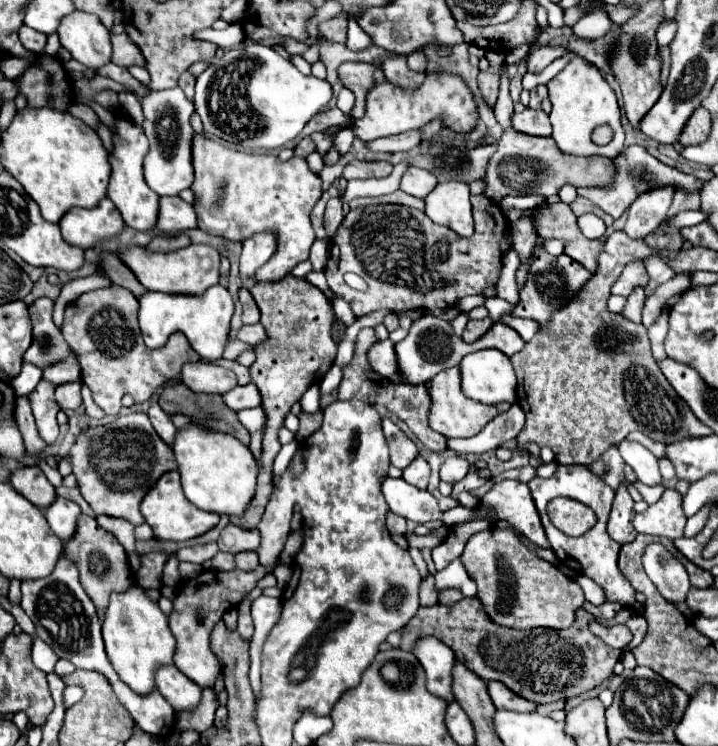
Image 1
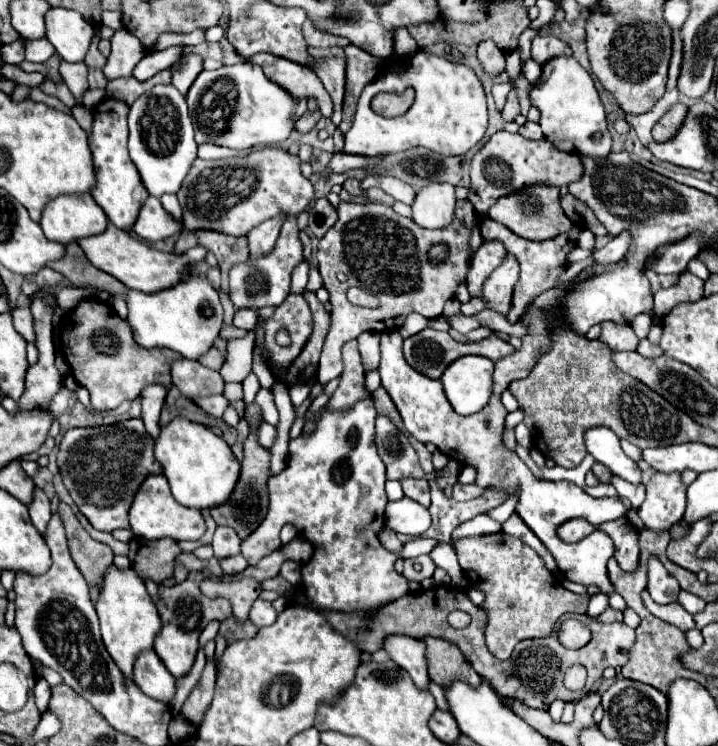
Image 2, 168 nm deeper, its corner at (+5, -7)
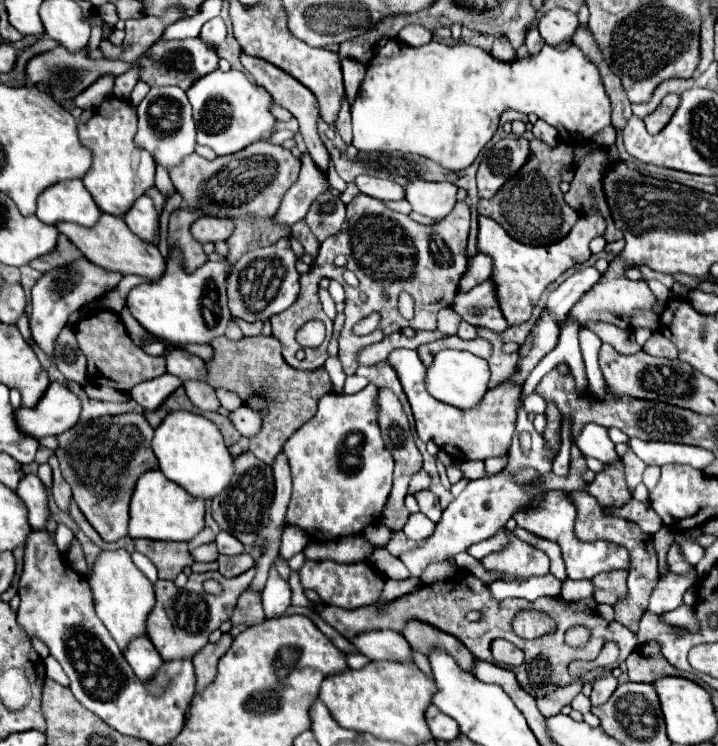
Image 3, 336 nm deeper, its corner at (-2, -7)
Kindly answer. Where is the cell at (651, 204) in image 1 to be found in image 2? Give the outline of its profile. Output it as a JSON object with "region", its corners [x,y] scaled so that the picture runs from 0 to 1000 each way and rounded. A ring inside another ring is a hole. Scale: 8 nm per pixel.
{"region":[[[868,311],[868,314],[862,314],[862,316],[857,316],[857,319],[843,330],[843,332],[837,332],[834,338],[829,338],[829,340],[826,340],[829,354],[843,357],[843,354],[854,354],[854,351],[865,349],[865,343],[870,343],[870,340],[873,340],[876,322],[879,322],[876,311]]]}

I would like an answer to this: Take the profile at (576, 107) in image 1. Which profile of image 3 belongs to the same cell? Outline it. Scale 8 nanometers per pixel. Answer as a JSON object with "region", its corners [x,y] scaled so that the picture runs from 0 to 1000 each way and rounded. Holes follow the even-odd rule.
{"region":[[[543,54],[513,86],[513,97],[490,139],[490,193],[510,204],[557,201],[565,206],[585,206],[624,228],[646,228],[688,182],[696,153],[705,145],[747,153],[752,161],[777,174],[780,190],[797,196],[811,193],[816,185],[822,188],[830,177],[852,166],[850,134],[841,123],[833,91],[799,59],[783,59],[777,64],[758,59],[752,72],[708,86],[682,75],[671,64],[652,59],[624,62],[602,54],[585,64],[577,64],[560,59],[557,54]]]}

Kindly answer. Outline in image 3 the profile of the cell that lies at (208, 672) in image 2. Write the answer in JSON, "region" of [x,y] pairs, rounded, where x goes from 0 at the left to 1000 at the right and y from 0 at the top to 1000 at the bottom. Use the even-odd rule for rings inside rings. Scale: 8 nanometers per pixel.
{"region":[[[309,850],[309,855],[301,863],[287,863],[273,879],[270,879],[270,895],[273,895],[273,930],[284,928],[284,922],[290,917],[295,917],[295,912],[301,909],[301,893],[304,885],[312,879],[312,874],[318,874],[323,863],[323,853],[320,850]]]}

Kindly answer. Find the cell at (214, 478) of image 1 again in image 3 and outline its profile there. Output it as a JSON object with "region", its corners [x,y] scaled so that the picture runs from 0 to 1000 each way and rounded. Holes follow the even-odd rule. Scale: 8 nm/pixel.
{"region":[[[245,550],[237,552],[234,560],[217,574],[212,603],[220,614],[223,630],[228,638],[248,651],[253,651],[265,665],[295,670],[318,651],[318,643],[326,638],[326,614],[312,595],[312,587],[304,571],[284,558]]]}

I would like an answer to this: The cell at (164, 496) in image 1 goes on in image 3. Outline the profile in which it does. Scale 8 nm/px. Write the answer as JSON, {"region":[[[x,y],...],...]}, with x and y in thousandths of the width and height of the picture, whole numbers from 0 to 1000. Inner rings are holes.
{"region":[[[223,630],[195,638],[181,673],[181,718],[209,724],[267,724],[284,708],[284,670],[267,668],[256,654],[237,646]]]}

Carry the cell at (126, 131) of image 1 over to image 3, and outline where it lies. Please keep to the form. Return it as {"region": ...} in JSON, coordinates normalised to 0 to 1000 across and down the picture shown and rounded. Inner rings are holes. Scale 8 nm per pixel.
{"region":[[[162,129],[145,134],[120,166],[109,164],[109,182],[114,193],[125,198],[131,206],[128,225],[114,239],[114,244],[128,260],[136,279],[156,290],[173,290],[178,279],[184,279],[187,268],[201,263],[206,252],[214,249],[214,228],[217,228],[214,212],[187,193],[187,180],[189,180],[189,145],[181,134],[170,134]]]}

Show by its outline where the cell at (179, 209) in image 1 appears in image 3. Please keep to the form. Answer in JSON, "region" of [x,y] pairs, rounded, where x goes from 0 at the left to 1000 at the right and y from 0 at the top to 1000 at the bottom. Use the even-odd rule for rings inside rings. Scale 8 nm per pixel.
{"region":[[[195,263],[195,268],[189,268],[173,290],[173,298],[195,322],[212,324],[220,316],[223,287],[217,284],[217,276],[212,273],[209,263]]]}

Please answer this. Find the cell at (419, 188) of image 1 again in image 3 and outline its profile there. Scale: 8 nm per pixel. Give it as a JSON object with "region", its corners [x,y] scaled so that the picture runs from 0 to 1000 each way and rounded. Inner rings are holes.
{"region":[[[499,236],[496,249],[526,268],[563,268],[563,252],[546,241],[535,241],[535,239],[524,239],[524,236]]]}

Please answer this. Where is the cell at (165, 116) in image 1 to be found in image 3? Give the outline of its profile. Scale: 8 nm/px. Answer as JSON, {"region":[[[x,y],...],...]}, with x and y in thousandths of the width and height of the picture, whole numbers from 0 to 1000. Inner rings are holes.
{"region":[[[228,115],[212,118],[192,142],[192,177],[189,196],[206,201],[214,217],[231,228],[253,220],[256,209],[265,209],[273,198],[273,166],[267,161],[267,142],[253,118]]]}

